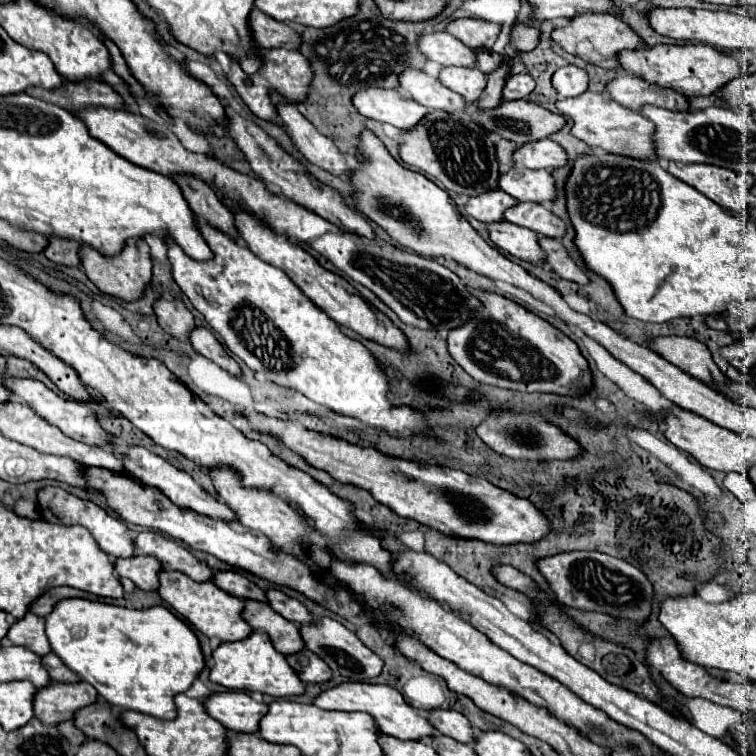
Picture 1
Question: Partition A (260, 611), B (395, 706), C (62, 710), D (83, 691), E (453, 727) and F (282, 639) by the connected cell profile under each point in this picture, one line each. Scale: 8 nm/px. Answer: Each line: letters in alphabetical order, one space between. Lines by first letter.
A F
B
C D
E

